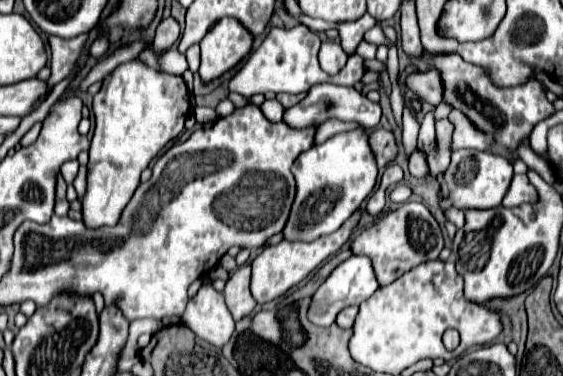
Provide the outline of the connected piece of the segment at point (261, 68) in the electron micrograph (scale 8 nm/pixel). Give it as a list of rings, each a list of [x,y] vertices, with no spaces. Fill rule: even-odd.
[[[292,27],[292,29],[270,29],[264,37],[262,45],[252,51],[244,67],[230,79],[230,91],[236,91],[244,97],[252,97],[254,93],[306,93],[314,83],[336,83],[336,85],[356,85],[362,81],[366,69],[364,59],[360,55],[350,55],[348,63],[338,75],[328,75],[318,65],[318,47],[320,39],[308,27]]]

